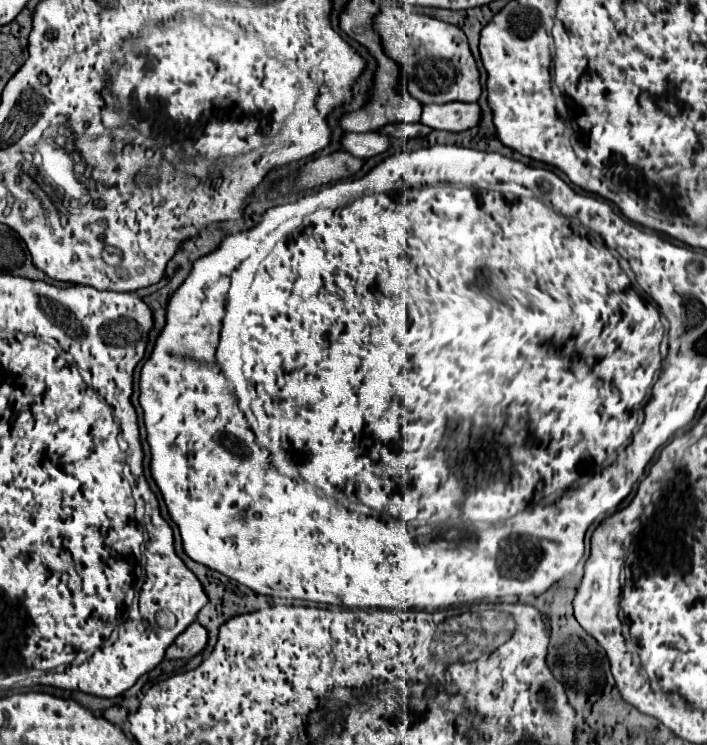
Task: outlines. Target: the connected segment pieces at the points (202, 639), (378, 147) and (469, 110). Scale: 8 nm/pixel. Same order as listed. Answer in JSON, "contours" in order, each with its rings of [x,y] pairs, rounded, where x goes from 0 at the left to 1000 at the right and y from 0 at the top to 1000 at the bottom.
{"contours":[[[[274,835],[263,848],[255,851],[252,859],[246,859],[246,864],[235,872],[235,883],[238,886],[266,886],[272,881],[277,881],[280,875],[286,875],[286,870],[291,867],[294,851],[291,846]]],[[[535,177],[487,180],[481,193],[484,193],[487,204],[518,215],[523,209],[532,209],[532,207],[540,207],[549,201],[549,183],[537,183]]],[[[634,137],[634,140],[605,140],[597,145],[594,166],[631,174],[631,177],[653,177],[673,169],[679,161],[676,140],[656,137]]]]}

